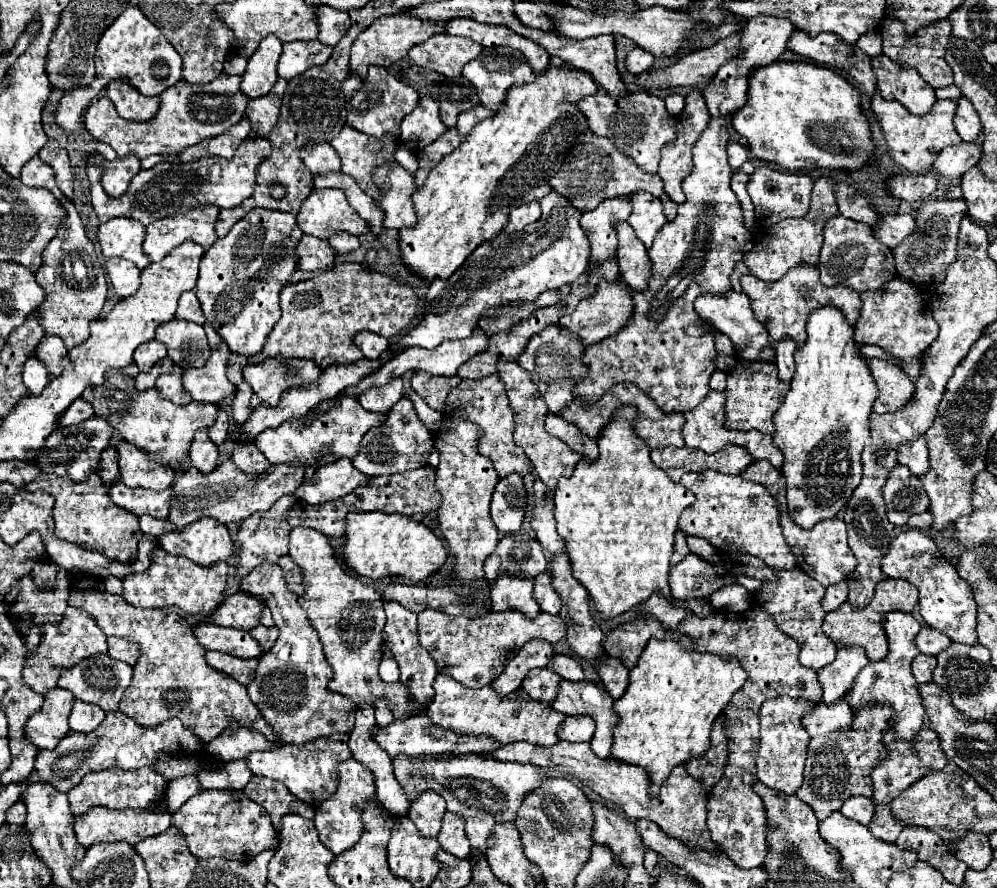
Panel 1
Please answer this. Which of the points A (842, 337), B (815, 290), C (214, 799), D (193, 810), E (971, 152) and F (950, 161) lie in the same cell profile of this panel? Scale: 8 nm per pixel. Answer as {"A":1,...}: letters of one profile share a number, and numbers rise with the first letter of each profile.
{"A":1,"B":2,"C":3,"D":3,"E":4,"F":4}

